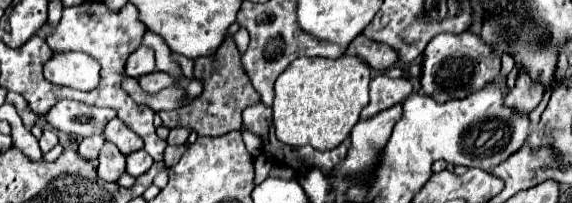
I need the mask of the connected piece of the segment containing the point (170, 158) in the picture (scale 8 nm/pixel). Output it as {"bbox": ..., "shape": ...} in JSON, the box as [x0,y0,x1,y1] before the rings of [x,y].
{"bbox":[164,143,188,167],"shape":[[[188,143],[184,147],[168,147],[168,151],[164,153],[164,163],[168,167],[172,167],[174,163],[178,163],[178,159],[184,155],[184,151],[188,149]]]}

